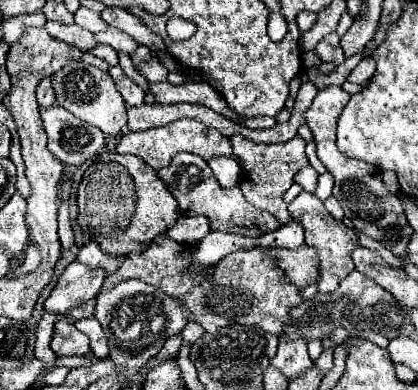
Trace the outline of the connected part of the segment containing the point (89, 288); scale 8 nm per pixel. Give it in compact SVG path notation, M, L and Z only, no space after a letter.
M78 261L70 263L64 273L58 277L56 287L44 301L44 309L58 315L68 315L72 307L94 299L106 279L104 271L90 269Z

